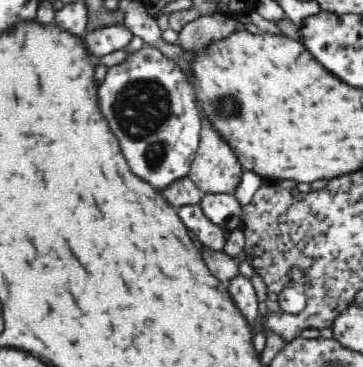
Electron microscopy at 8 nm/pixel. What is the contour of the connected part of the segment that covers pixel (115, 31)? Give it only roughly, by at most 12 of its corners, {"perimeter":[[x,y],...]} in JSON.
{"perimeter":[[124,24],[86,33],[81,40],[94,58],[120,50],[133,34]]}

